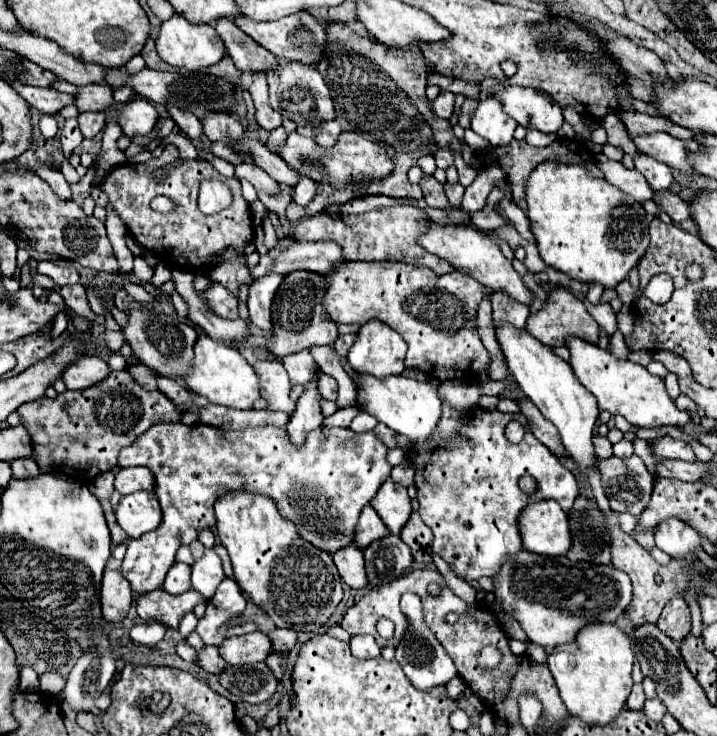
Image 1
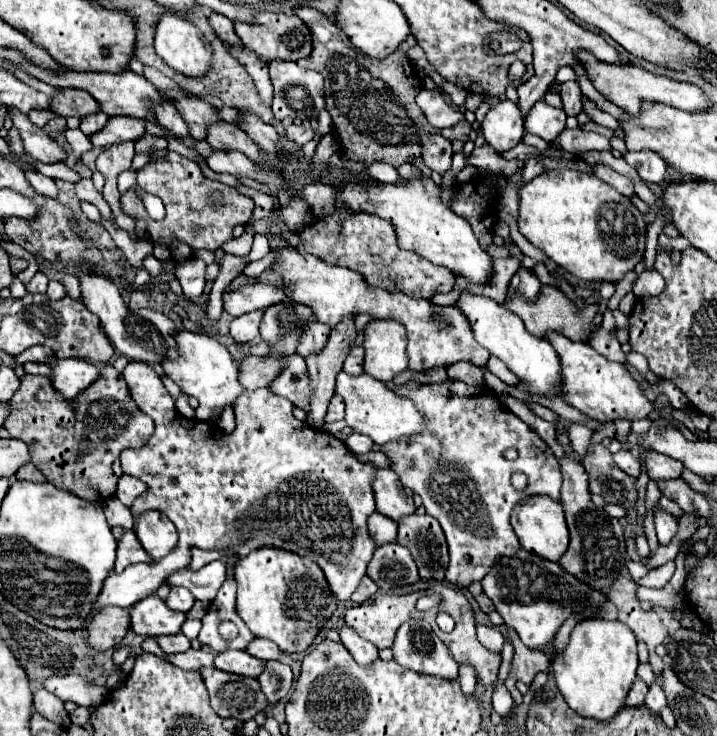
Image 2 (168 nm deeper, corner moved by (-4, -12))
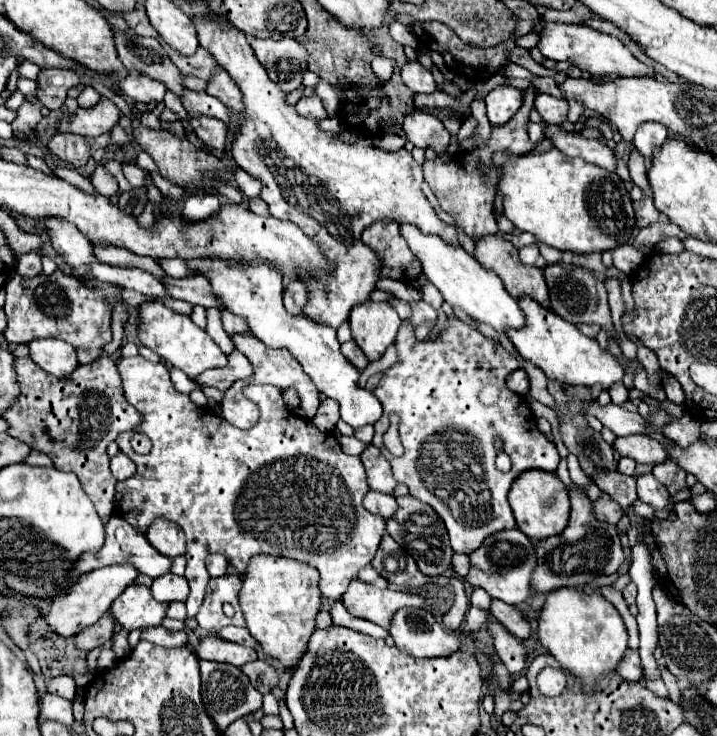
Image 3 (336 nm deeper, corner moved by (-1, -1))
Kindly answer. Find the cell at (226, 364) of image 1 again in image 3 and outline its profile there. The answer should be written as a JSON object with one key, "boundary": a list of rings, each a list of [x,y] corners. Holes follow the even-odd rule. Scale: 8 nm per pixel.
{"boundary":[[[147,301],[139,307],[137,335],[145,347],[153,349],[161,359],[169,361],[173,367],[179,367],[187,377],[197,377],[203,373],[203,369],[227,365],[227,357],[223,355],[219,345],[203,329],[199,329],[191,321],[191,317],[175,313],[161,301]]]}

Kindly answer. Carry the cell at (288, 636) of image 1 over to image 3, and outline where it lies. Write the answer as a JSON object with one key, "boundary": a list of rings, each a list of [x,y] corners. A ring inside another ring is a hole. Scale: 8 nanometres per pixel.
{"boundary":[[[227,627],[227,629],[221,629],[217,633],[221,639],[225,641],[231,641],[231,643],[237,643],[237,645],[243,645],[243,647],[255,647],[257,641],[251,637],[251,633],[243,627]]]}

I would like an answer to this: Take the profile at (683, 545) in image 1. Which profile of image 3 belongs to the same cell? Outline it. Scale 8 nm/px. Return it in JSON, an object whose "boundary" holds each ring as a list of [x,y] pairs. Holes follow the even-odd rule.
{"boundary":[[[645,473],[645,475],[637,477],[637,495],[639,495],[641,501],[653,505],[655,511],[669,505],[667,489],[651,473]]]}

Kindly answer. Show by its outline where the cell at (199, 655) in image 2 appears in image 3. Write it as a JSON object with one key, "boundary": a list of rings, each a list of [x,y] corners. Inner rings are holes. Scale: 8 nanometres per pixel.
{"boundary":[[[161,625],[155,629],[143,629],[141,637],[147,639],[149,643],[155,643],[161,647],[185,647],[187,645],[187,633],[185,631],[169,631]]]}

